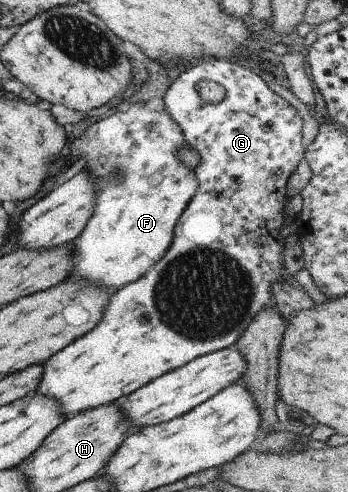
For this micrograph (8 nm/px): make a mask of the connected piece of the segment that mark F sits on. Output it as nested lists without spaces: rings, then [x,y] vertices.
[[[145,104],[127,105],[124,110],[94,123],[79,139],[68,143],[64,154],[51,166],[53,174],[61,171],[64,166],[68,169],[75,161],[84,158],[86,165],[83,169],[88,170],[99,185],[94,213],[82,233],[72,241],[75,264],[70,278],[86,278],[93,284],[116,291],[142,277],[164,257],[173,242],[177,221],[199,188],[195,171],[178,159],[177,149],[184,144],[183,131],[169,113],[165,110],[150,111]]]

